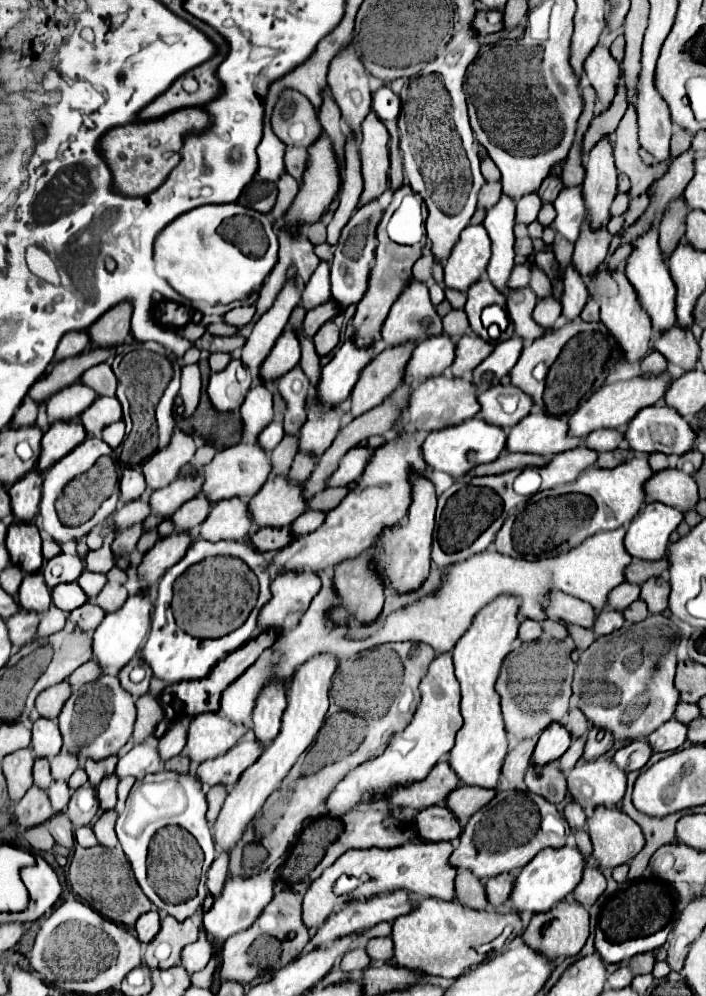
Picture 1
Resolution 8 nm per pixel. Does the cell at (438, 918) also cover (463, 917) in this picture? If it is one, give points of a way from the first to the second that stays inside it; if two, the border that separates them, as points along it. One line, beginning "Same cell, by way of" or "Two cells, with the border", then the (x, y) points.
Same cell, by way of (451, 916)

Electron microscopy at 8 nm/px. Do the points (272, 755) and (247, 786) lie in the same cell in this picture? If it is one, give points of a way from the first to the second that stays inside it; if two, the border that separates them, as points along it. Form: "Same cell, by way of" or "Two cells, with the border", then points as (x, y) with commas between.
Same cell, by way of (262, 772)

